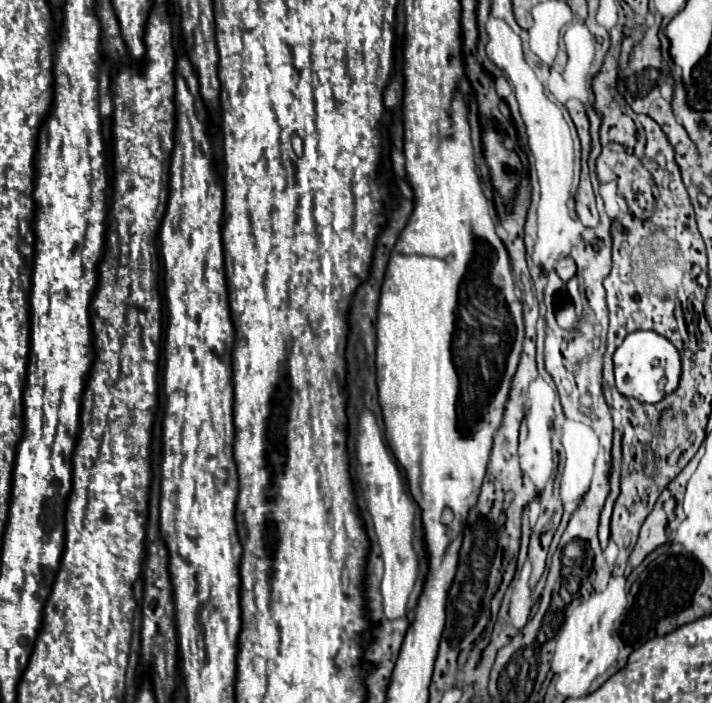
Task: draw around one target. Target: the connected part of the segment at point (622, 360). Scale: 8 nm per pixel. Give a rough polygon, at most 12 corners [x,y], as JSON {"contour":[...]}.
{"contour":[[632,332],[614,352],[616,388],[638,402],[676,390],[678,350]]}

